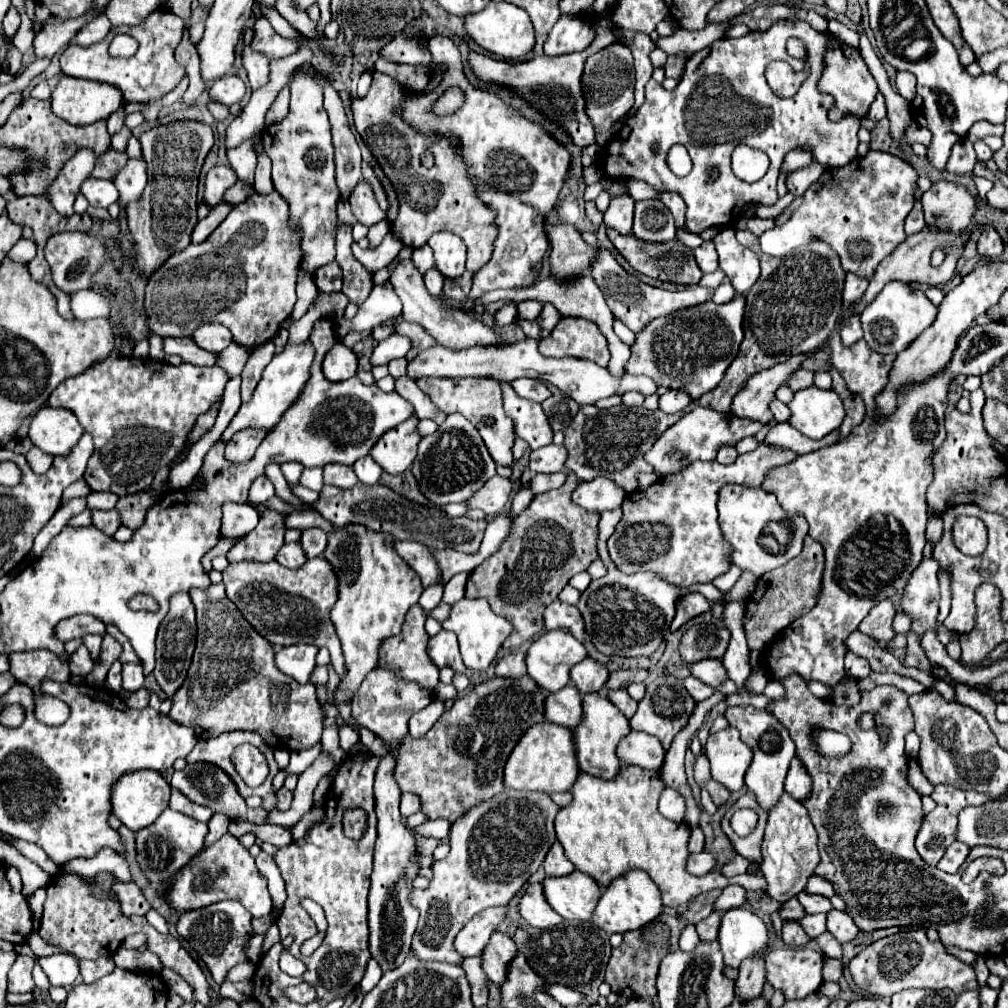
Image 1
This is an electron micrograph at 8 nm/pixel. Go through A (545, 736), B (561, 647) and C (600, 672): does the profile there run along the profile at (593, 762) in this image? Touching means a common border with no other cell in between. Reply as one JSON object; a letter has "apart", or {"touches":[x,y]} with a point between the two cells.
{"A":{"touches":[575,751]},"B":"apart","C":{"touches":[591,692]}}

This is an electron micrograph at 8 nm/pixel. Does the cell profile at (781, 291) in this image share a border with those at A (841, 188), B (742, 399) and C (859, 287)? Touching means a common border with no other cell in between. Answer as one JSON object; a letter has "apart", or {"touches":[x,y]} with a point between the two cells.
{"A":{"touches":[803,245]},"B":{"touches":[765,369]},"C":{"touches":[842,291]}}

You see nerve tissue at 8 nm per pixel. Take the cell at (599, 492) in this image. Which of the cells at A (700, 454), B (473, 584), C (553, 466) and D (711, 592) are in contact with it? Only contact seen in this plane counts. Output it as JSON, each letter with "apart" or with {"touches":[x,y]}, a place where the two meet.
{"A":"apart","B":{"touches":[579,505]},"C":"apart","D":{"touches":[610,509]}}

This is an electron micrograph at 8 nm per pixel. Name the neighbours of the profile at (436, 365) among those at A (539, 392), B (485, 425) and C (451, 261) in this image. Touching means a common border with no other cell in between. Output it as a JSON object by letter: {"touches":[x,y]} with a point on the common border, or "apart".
{"A":{"touches":[530,377]},"B":{"touches":[458,377]},"C":"apart"}

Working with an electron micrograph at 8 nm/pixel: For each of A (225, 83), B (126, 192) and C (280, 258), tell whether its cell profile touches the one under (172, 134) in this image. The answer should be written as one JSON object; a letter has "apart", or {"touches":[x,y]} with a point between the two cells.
{"A":"apart","B":{"touches":[145,183]},"C":{"touches":[167,258]}}

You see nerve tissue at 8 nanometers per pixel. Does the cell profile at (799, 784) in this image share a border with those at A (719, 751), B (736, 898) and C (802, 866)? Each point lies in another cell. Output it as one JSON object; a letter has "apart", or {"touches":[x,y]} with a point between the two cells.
{"A":"apart","B":"apart","C":{"touches":[792,797]}}

